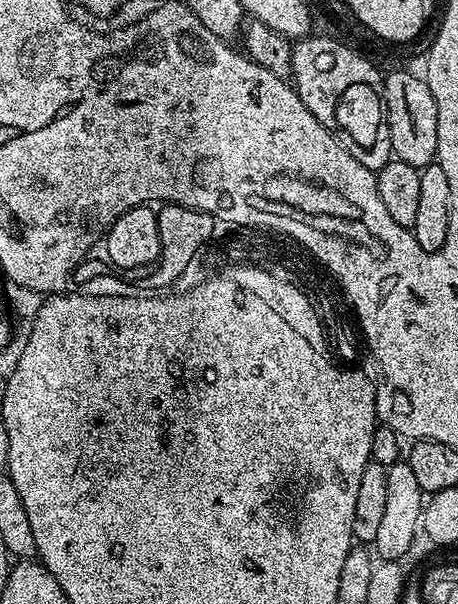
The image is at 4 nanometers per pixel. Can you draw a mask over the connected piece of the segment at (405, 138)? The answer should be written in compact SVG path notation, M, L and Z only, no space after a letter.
M406 70L388 71L383 77L383 101L387 104L389 138L394 159L424 169L437 160L437 102Z

